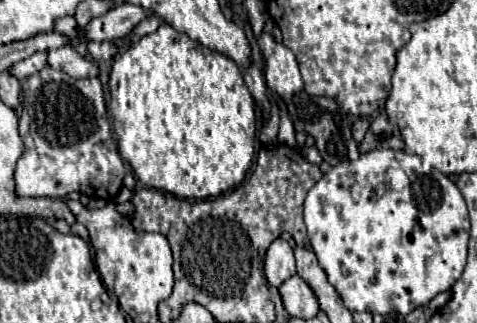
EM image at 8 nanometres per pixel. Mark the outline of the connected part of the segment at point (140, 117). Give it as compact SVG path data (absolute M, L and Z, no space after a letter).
M163 24L163 26L159 26L157 32L139 38L139 42L131 44L126 52L114 59L109 80L109 92L111 92L109 114L113 118L114 133L117 134L117 140L119 140L119 154L121 154L121 158L125 158L131 164L133 174L139 182L143 182L149 188L171 192L179 198L211 198L211 196L219 196L219 194L241 184L241 180L245 178L245 172L253 164L253 154L255 154L255 146L253 146L257 134L255 100L243 82L239 66L227 54L221 54L217 50L209 50L203 44L191 40L185 32L179 32L173 26Z

